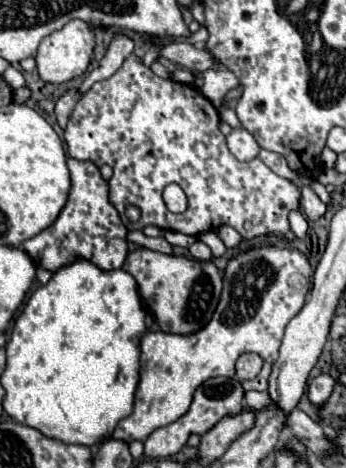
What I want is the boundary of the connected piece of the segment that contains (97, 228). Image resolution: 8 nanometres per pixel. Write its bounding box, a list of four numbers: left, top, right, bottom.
[21,158,127,272]

